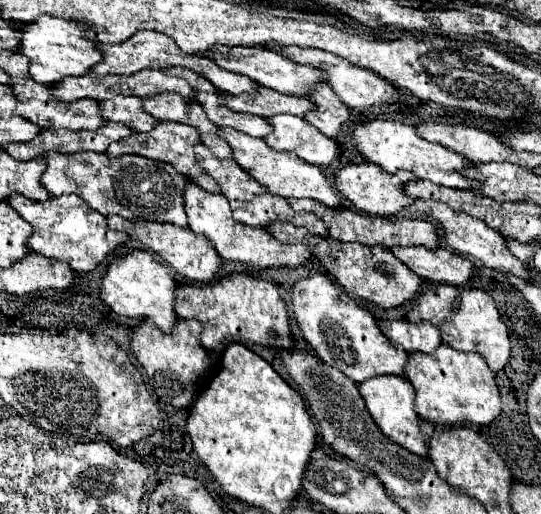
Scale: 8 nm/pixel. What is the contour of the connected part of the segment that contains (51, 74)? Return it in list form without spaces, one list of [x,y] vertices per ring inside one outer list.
[[[40,16],[34,22],[24,26],[24,42],[20,42],[20,50],[30,58],[30,76],[40,84],[56,84],[66,76],[84,76],[92,72],[104,54],[98,50],[96,40],[84,36],[88,26],[78,20],[64,20],[54,16]]]

